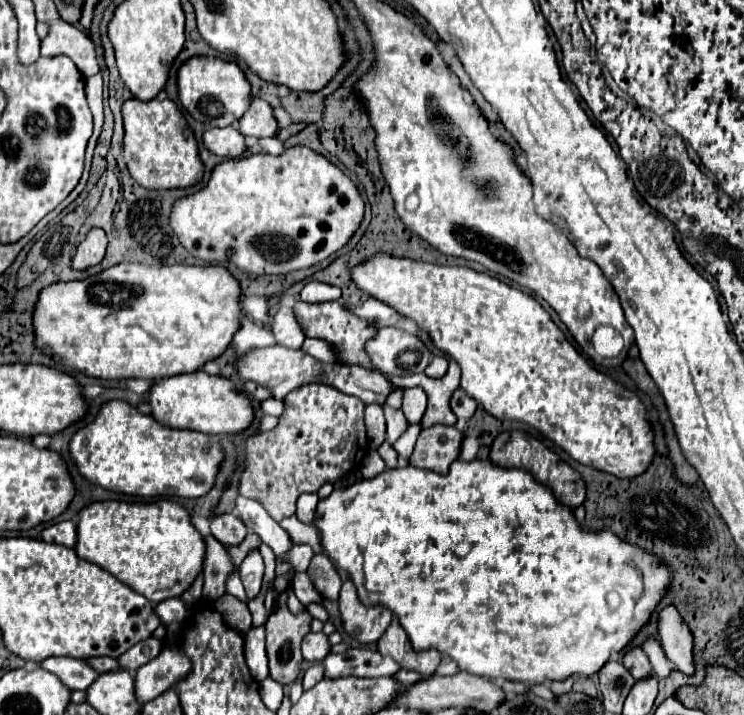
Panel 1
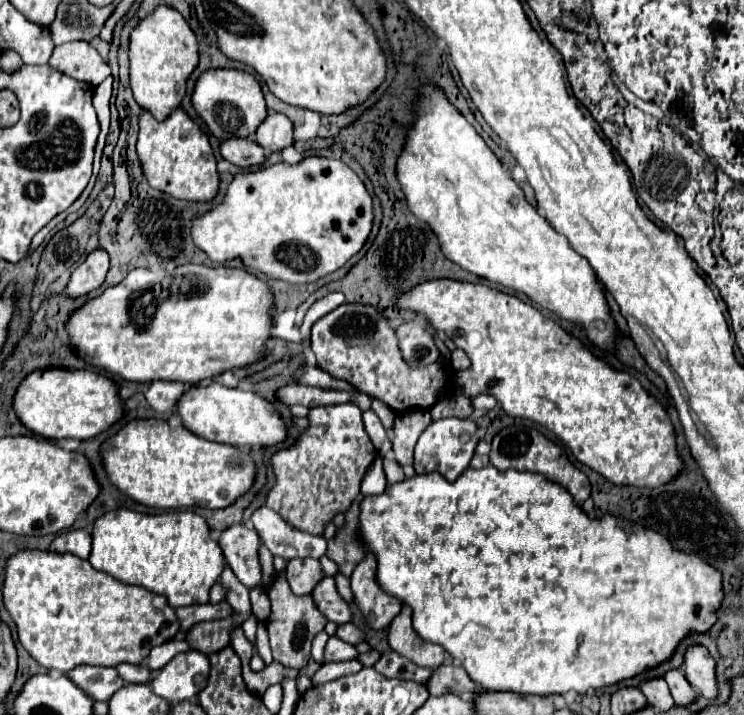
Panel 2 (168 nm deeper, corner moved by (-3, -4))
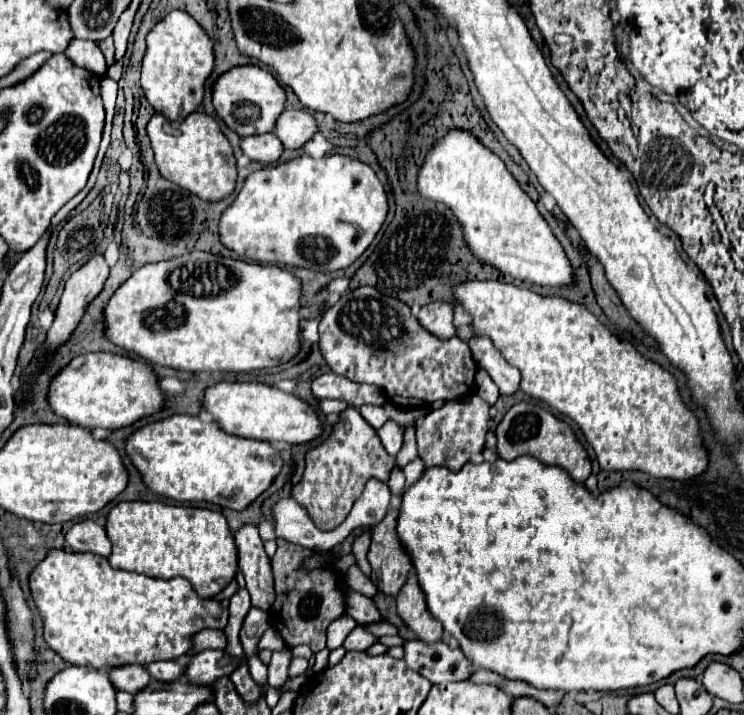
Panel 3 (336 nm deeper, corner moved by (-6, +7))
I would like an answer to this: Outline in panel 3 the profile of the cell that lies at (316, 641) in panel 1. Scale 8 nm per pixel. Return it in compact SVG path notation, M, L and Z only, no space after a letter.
M357 626L345 640L343 648L345 650L367 650L371 648L379 638L375 634L371 634L369 630L365 630L363 626Z

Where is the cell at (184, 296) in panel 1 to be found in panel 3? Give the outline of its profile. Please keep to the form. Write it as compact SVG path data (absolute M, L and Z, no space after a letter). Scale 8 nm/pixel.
M191 252L139 268L105 308L107 338L149 364L185 372L249 372L289 362L301 350L301 280L279 266L261 266Z

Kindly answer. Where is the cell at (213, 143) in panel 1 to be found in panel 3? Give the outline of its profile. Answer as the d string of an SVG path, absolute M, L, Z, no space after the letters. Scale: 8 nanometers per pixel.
M255 134L241 140L241 150L255 162L273 164L281 158L285 148L275 134Z

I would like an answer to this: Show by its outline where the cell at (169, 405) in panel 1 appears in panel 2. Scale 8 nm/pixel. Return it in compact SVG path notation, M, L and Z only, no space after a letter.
M210 383L206 387L192 385L176 403L176 415L180 415L184 427L194 431L198 437L236 447L242 445L266 447L282 441L286 435L286 427L272 403L264 401L260 395L252 391L230 389L220 383Z

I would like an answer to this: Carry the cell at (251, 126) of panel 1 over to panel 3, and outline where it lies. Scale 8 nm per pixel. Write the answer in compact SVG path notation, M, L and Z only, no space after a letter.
M285 110L279 116L277 128L275 128L275 134L289 150L303 148L303 144L309 142L317 132L319 132L317 120L303 110Z

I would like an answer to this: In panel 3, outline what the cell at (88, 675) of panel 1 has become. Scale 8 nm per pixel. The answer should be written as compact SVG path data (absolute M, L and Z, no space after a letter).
M127 666L127 668L109 668L107 674L111 676L111 682L117 690L137 694L143 688L149 686L151 674L143 666Z

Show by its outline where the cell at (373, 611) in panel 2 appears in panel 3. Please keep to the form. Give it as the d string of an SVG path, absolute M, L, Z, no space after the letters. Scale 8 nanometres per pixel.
M391 506L387 516L371 530L371 548L367 556L373 568L373 584L389 596L397 596L403 582L407 580L409 570L413 568L411 556L405 552L395 530L397 516L399 508Z

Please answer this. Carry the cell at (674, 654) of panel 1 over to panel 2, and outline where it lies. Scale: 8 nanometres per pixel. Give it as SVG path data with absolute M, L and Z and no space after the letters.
M690 645L684 653L682 673L696 693L712 699L716 697L716 675L714 675L714 659L710 657L704 645Z

